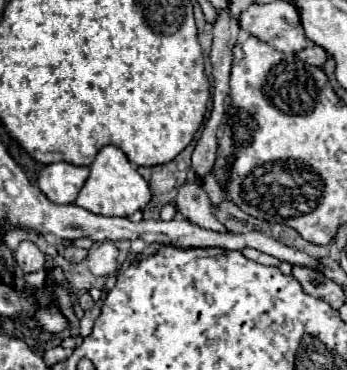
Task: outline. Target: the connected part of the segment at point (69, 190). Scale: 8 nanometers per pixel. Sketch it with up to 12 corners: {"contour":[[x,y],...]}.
{"contour":[[51,163],[37,185],[53,203],[75,203],[89,167]]}

